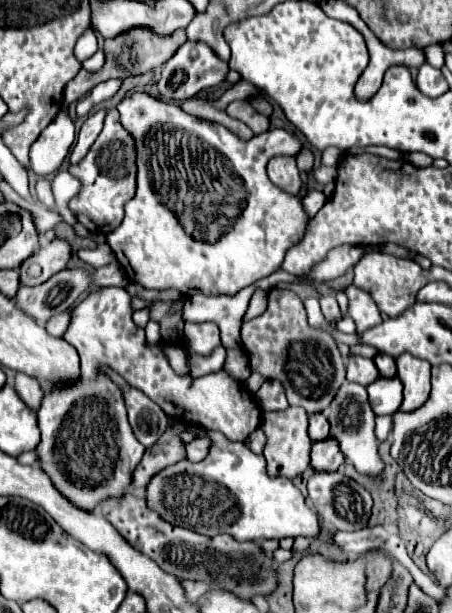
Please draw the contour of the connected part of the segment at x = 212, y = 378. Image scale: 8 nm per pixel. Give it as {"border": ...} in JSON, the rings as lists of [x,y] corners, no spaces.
{"border":[[[95,288],[81,304],[77,304],[71,310],[69,326],[61,338],[79,352],[81,376],[71,384],[61,384],[61,386],[51,388],[45,394],[41,408],[37,412],[39,430],[41,430],[41,442],[37,446],[39,468],[51,478],[53,486],[73,506],[87,510],[87,512],[97,512],[99,504],[103,500],[121,498],[127,492],[133,470],[137,468],[137,464],[141,462],[143,452],[145,452],[145,446],[135,438],[131,424],[127,422],[125,400],[123,400],[121,388],[115,382],[111,382],[111,378],[107,378],[107,374],[103,374],[99,370],[101,366],[111,368],[131,388],[137,388],[143,394],[147,394],[149,398],[153,398],[153,402],[159,404],[165,410],[165,414],[171,416],[173,420],[197,424],[199,428],[221,432],[225,438],[229,438],[233,442],[245,442],[249,438],[251,430],[255,432],[261,424],[261,408],[259,408],[257,400],[251,396],[251,392],[243,386],[243,382],[231,378],[225,370],[205,374],[201,378],[191,378],[191,374],[177,374],[167,360],[161,340],[157,344],[153,344],[153,348],[147,346],[145,330],[139,328],[131,320],[131,314],[133,314],[131,296],[123,288]]]}

